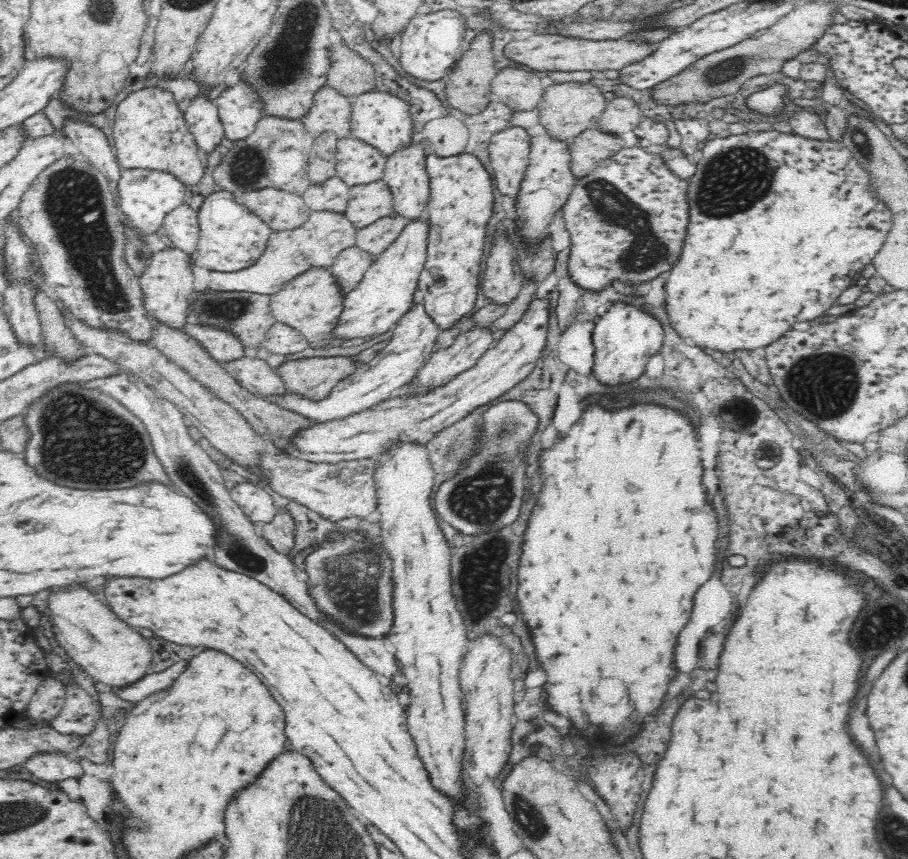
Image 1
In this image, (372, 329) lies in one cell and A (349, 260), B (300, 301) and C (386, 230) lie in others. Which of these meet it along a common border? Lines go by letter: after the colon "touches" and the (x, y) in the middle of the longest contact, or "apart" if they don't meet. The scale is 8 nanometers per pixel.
A: touches (361, 277)
B: touches (337, 321)
C: touches (392, 239)

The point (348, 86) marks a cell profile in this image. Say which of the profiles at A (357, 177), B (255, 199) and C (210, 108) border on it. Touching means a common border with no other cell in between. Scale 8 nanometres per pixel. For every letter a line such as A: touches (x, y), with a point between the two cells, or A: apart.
A: apart
B: apart
C: apart

